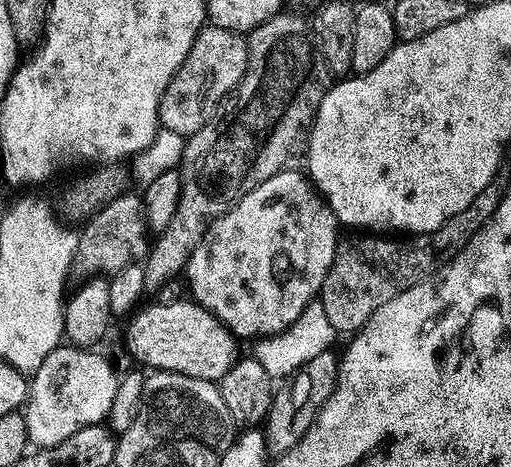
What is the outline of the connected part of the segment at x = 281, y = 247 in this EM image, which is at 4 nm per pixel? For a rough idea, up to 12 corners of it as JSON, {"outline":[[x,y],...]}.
{"outline":[[285,167],[212,221],[191,300],[238,339],[317,300],[338,222]]}

